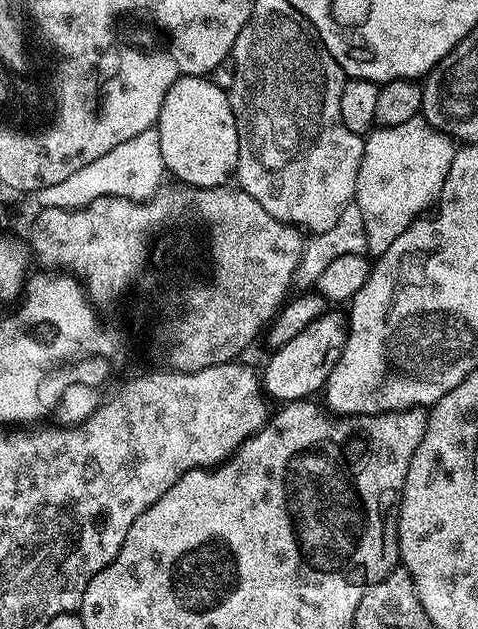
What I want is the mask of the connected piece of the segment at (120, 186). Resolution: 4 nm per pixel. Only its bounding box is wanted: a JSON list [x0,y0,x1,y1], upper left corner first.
[36,128,166,209]

